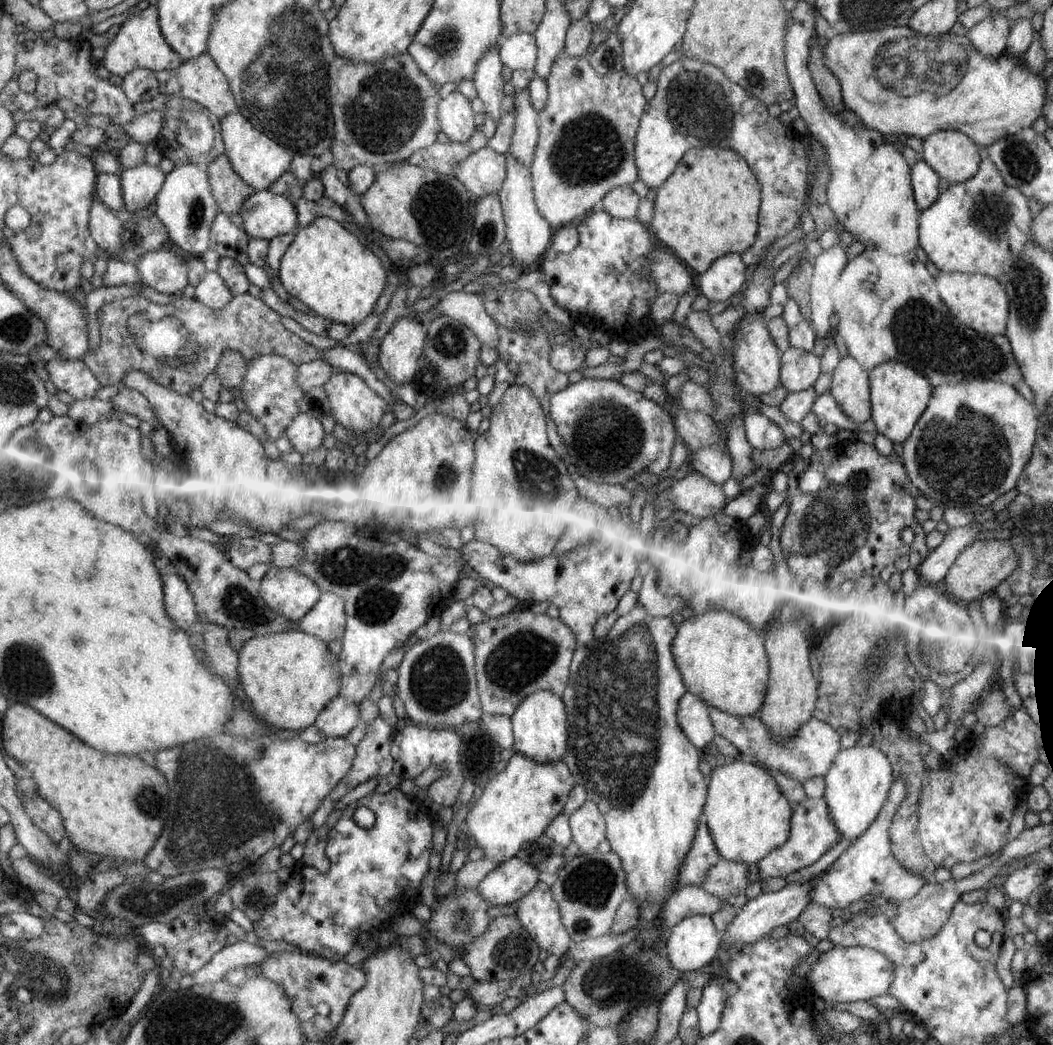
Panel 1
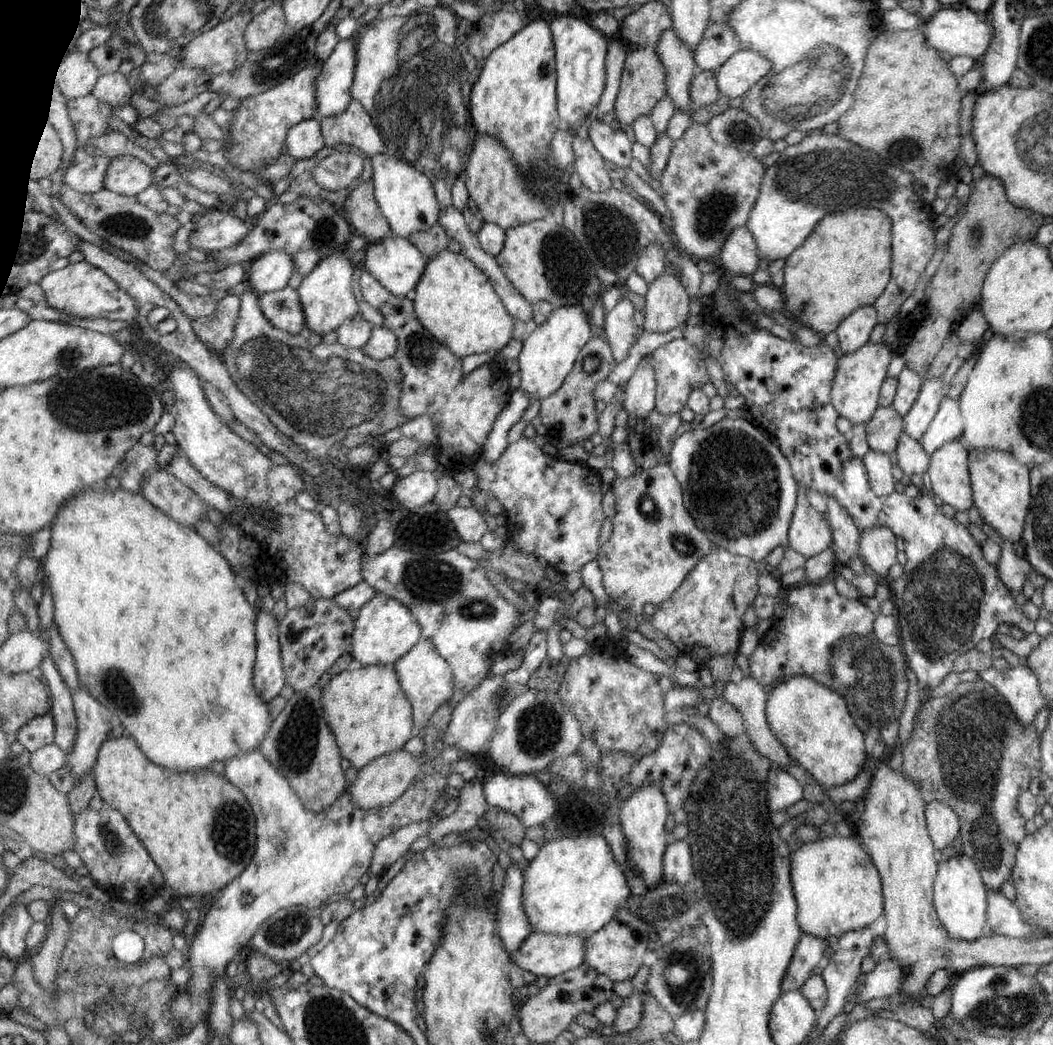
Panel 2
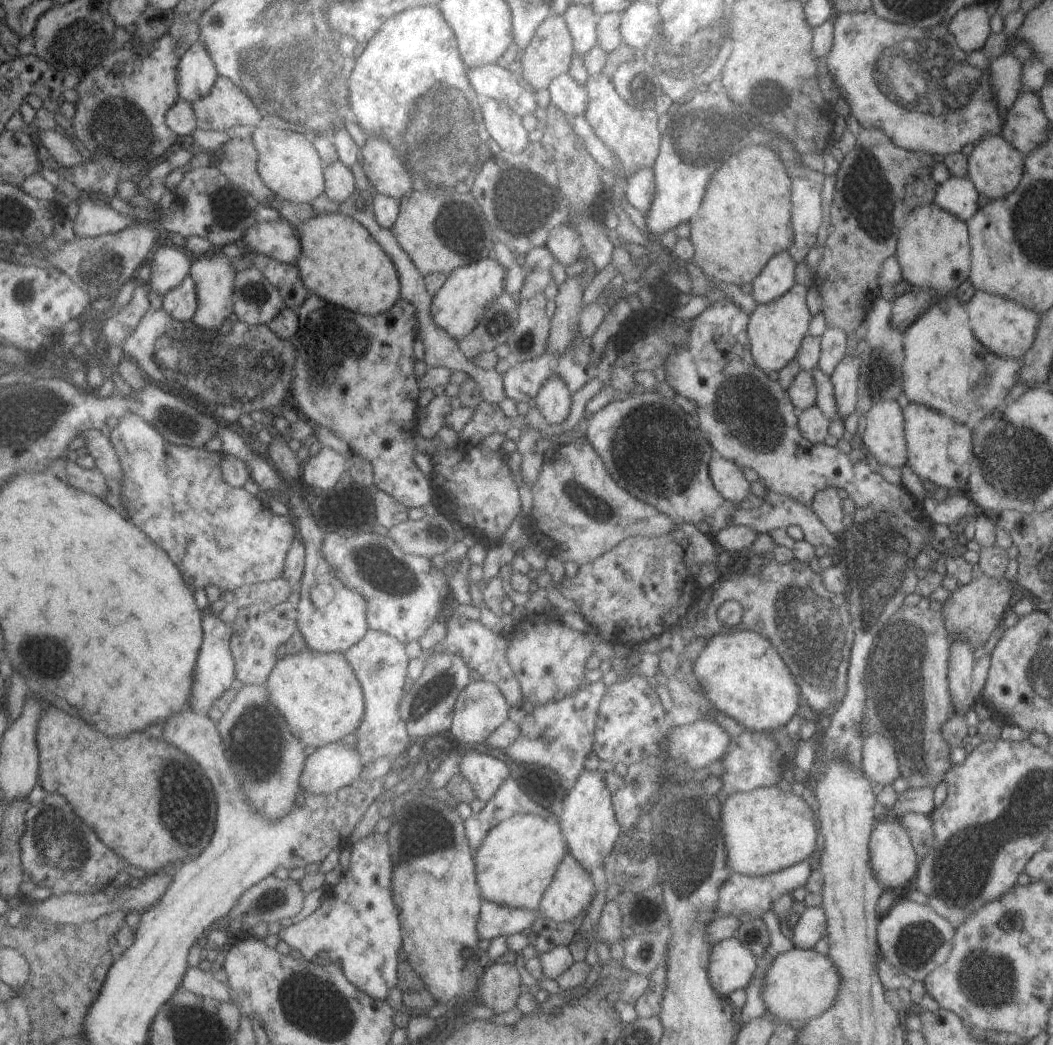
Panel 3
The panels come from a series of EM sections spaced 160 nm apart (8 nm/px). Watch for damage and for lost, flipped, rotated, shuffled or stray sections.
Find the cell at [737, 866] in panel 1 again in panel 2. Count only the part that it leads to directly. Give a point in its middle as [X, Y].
[808, 955]

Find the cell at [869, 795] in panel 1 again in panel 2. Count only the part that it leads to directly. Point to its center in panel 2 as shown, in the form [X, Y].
[961, 898]

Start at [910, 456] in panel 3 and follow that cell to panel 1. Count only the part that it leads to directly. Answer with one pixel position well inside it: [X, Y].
[898, 395]

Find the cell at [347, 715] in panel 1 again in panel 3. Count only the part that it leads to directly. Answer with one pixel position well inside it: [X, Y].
[334, 767]

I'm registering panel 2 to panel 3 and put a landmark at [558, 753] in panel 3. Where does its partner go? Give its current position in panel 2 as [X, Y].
[612, 788]

